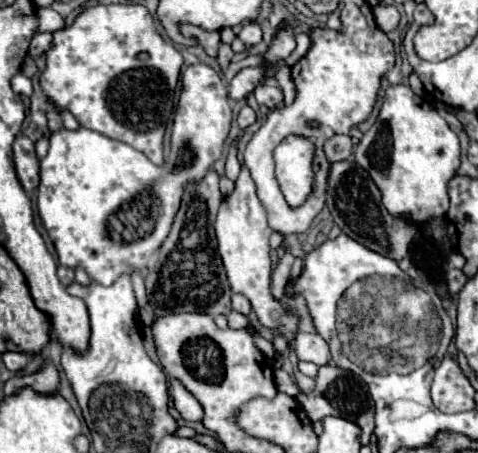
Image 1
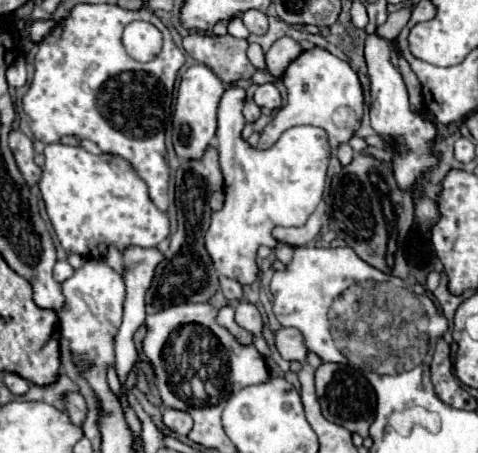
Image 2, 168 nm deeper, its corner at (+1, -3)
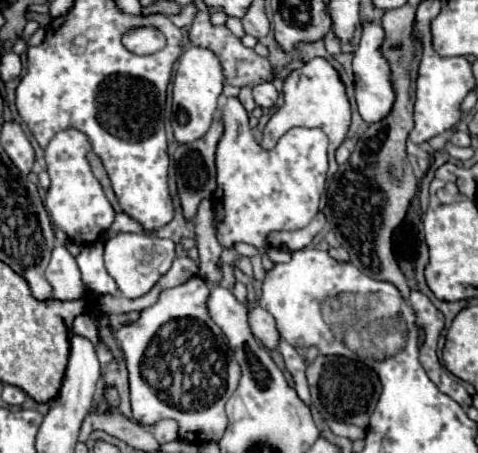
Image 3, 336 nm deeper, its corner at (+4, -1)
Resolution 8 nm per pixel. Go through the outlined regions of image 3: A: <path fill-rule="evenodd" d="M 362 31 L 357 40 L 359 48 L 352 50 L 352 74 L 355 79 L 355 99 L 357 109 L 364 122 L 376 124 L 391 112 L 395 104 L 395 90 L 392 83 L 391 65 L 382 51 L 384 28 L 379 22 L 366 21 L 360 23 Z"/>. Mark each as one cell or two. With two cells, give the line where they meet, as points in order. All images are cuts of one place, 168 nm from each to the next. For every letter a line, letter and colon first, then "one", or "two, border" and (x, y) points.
A: one

